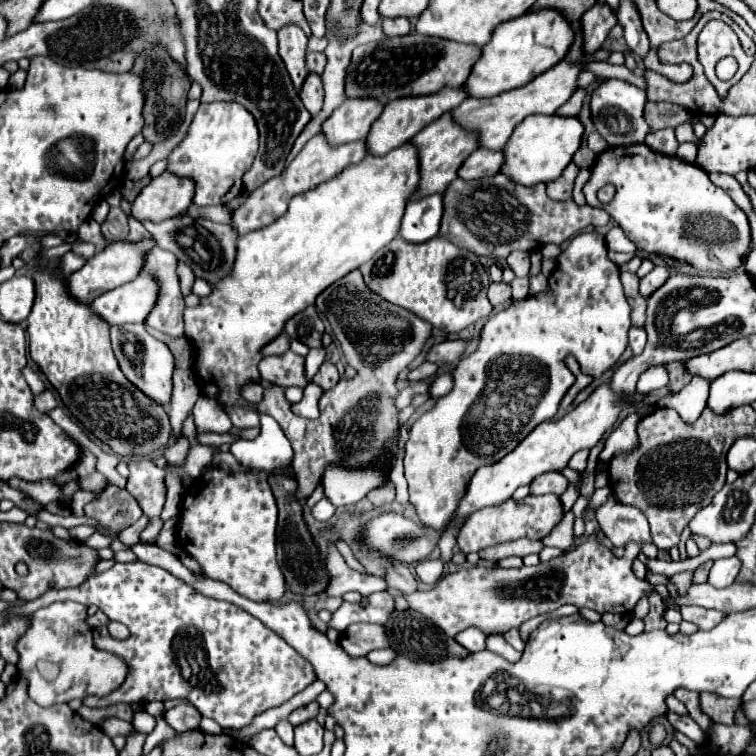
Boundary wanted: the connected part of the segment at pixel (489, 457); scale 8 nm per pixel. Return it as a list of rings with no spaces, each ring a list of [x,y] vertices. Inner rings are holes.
[[[596,231],[578,233],[568,249],[556,259],[556,269],[550,275],[548,289],[522,301],[512,301],[508,309],[490,315],[482,329],[480,347],[460,359],[454,369],[454,389],[440,397],[436,407],[414,423],[406,443],[404,475],[408,481],[410,503],[414,505],[420,523],[428,529],[444,531],[476,469],[500,461],[504,455],[514,451],[514,447],[536,425],[550,421],[556,415],[558,403],[574,383],[574,375],[564,365],[566,355],[574,355],[578,359],[582,373],[600,377],[620,359],[626,349],[628,329],[630,305],[622,291],[618,265],[608,259],[604,237]]]

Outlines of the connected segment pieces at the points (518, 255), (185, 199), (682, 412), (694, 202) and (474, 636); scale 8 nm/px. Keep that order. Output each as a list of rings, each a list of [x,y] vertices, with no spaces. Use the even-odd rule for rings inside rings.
[[[514,251],[508,259],[508,267],[516,273],[516,277],[526,277],[530,269],[530,253],[528,251]]]
[[[170,171],[154,177],[132,203],[132,215],[138,221],[164,221],[184,211],[194,197],[194,181]]]
[[[696,377],[696,379],[692,379],[682,391],[658,399],[656,405],[658,405],[658,407],[676,409],[678,415],[680,415],[686,423],[694,423],[694,421],[700,417],[702,409],[706,407],[710,383],[712,383],[712,381],[708,381],[708,379],[704,379],[704,377]]]
[[[646,145],[610,147],[600,153],[584,195],[588,205],[604,209],[640,251],[668,255],[680,263],[688,263],[702,275],[728,275],[740,269],[750,251],[748,217],[726,191],[716,187],[698,165],[660,155]],[[608,183],[616,187],[614,199],[600,203],[596,193]]]
[[[468,627],[460,635],[456,635],[456,641],[466,647],[468,651],[484,651],[486,649],[486,635],[478,627]]]

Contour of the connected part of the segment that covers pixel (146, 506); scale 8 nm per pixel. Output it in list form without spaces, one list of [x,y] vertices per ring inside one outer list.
[[[138,459],[128,463],[130,475],[126,483],[126,491],[136,497],[144,515],[148,517],[146,529],[140,533],[142,543],[154,543],[156,535],[162,529],[160,511],[164,507],[166,485],[164,485],[164,471],[158,469],[150,459]]]

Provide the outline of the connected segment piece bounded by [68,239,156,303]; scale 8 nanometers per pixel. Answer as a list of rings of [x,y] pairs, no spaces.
[[[142,239],[142,241],[124,241],[124,243],[112,243],[108,245],[104,251],[96,253],[94,257],[90,257],[86,261],[86,265],[72,273],[68,277],[68,287],[70,287],[70,293],[78,299],[78,301],[84,301],[84,303],[92,303],[96,297],[100,297],[102,293],[106,291],[112,291],[128,281],[134,281],[140,271],[142,271],[142,265],[146,261],[146,255],[150,253],[150,249],[156,245],[154,239]]]

